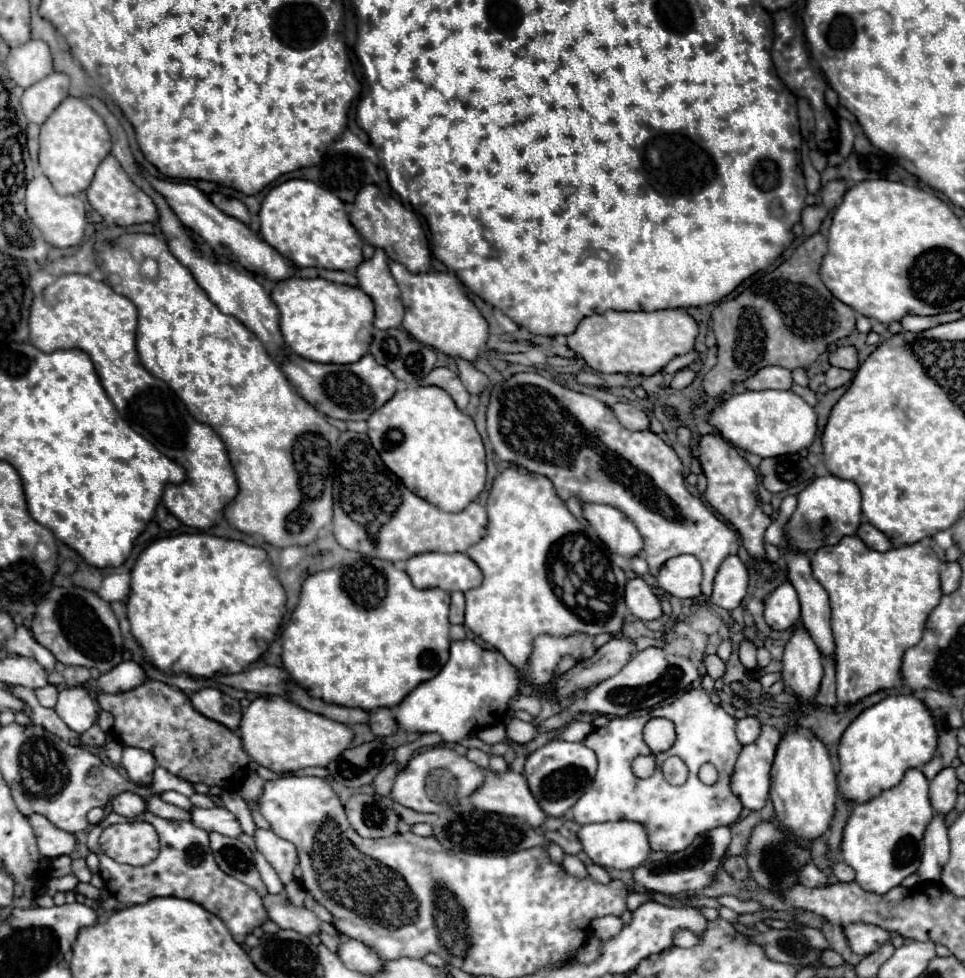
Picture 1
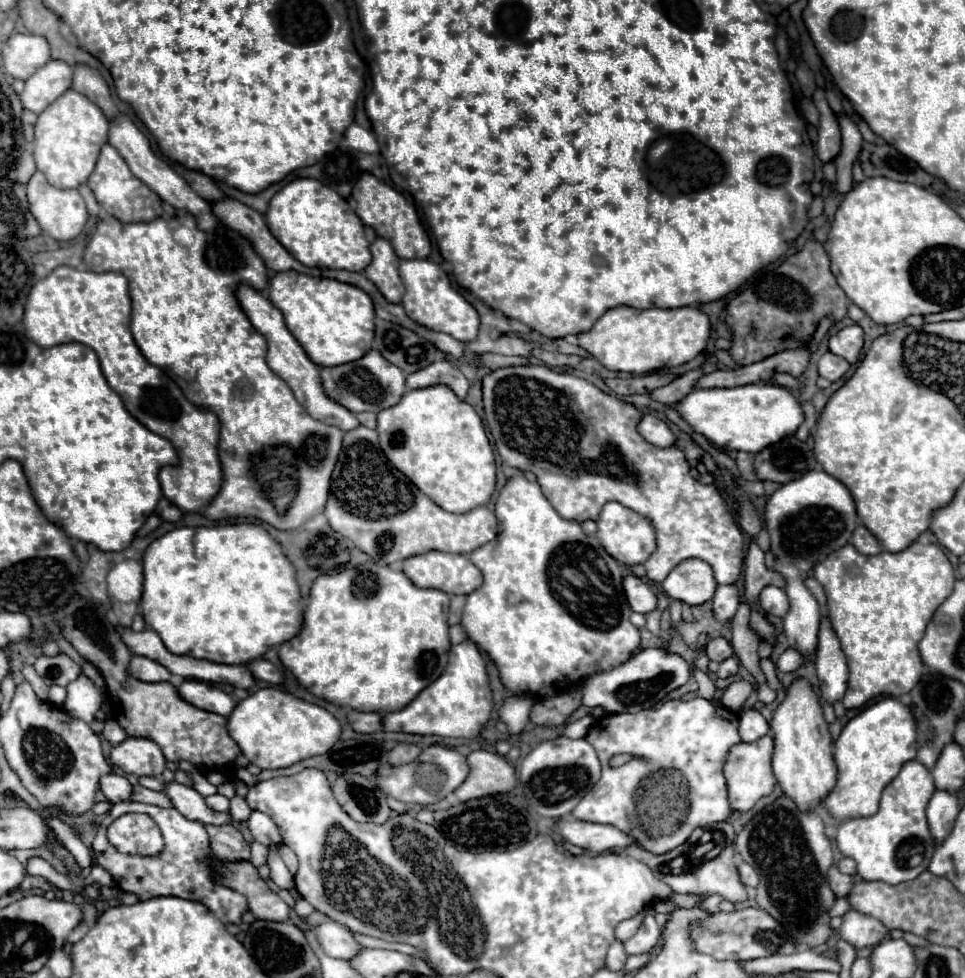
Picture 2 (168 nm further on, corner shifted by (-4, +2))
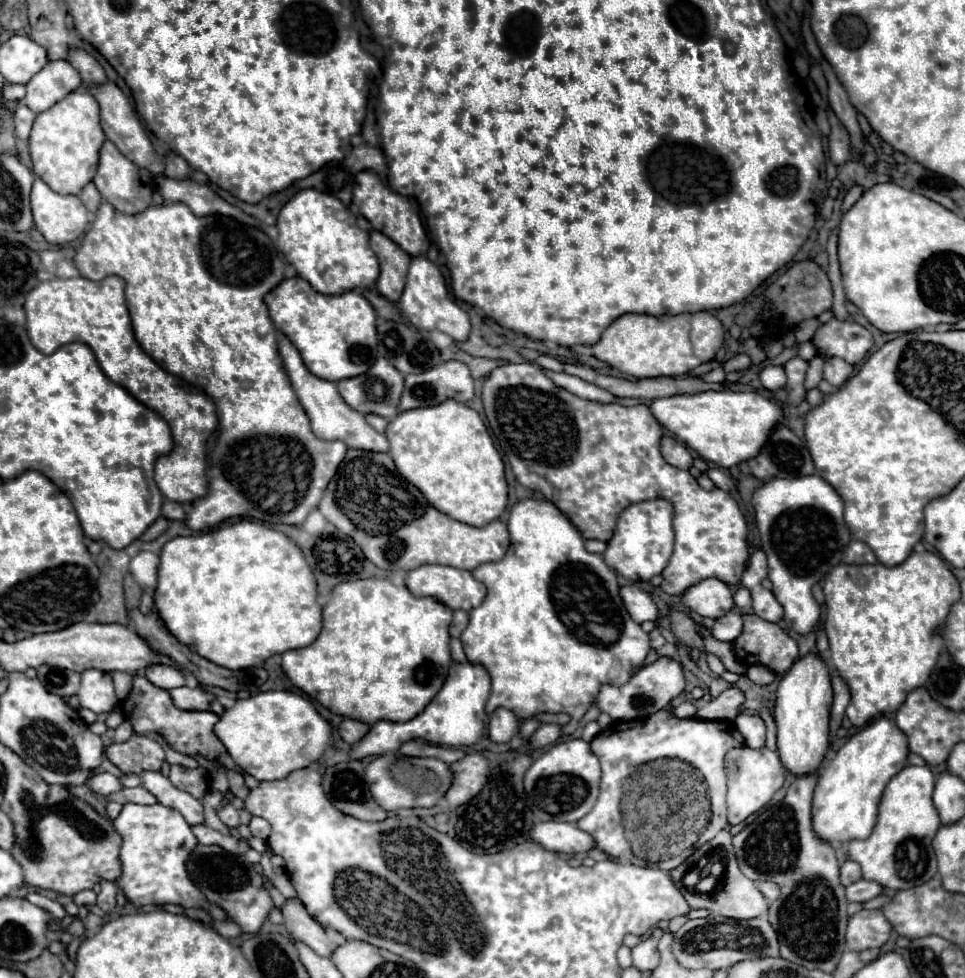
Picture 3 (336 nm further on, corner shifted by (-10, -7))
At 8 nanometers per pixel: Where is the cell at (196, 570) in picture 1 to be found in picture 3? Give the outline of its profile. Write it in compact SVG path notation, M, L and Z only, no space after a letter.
M238 521L214 531L176 537L162 547L154 607L164 625L196 655L228 669L260 667L276 653L306 647L322 627L322 609L316 603L314 575L294 541L284 533L254 521Z

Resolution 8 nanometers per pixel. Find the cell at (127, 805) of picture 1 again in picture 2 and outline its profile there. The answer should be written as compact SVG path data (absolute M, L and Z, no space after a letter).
M106 774L100 778L100 790L106 796L106 800L110 802L122 802L122 800L130 800L132 794L132 784L120 776L120 774Z

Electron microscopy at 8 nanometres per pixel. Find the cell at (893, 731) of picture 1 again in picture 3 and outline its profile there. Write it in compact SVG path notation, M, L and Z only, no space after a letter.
M878 717L878 719L870 721L862 731L852 735L844 743L844 747L836 753L836 757L824 765L824 769L818 777L818 785L814 789L814 799L812 799L814 833L828 843L866 839L872 833L872 827L876 825L876 807L880 805L880 795L884 793L888 779L892 779L892 775L896 775L896 771L900 771L900 767L906 767L908 755L910 755L910 751L908 751L908 743L904 743L904 735L900 735L900 731L896 731L896 723L892 723L892 719L888 719L888 717Z

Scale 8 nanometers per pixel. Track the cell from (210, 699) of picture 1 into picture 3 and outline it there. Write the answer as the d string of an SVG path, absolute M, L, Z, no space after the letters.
M178 687L170 691L170 697L174 699L174 705L180 709L190 709L190 711L212 711L216 715L224 713L224 707L218 703L218 699L204 691L202 687Z

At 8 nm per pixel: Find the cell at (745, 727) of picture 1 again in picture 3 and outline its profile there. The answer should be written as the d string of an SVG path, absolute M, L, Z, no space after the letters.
M740 713L734 723L736 723L738 731L744 735L748 747L752 747L752 749L764 747L764 741L766 741L766 725L764 725L764 721L758 715Z

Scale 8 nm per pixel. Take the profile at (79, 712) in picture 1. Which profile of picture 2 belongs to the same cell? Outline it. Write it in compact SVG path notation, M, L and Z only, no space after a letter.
M80 674L74 682L70 682L70 686L66 690L68 690L68 696L64 702L66 712L72 718L92 722L94 714L100 710L102 690L84 674Z

